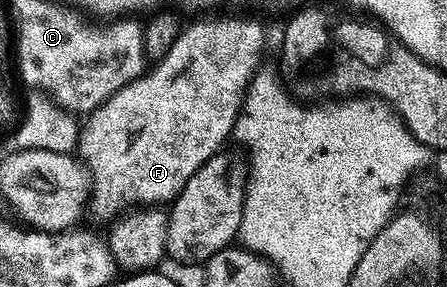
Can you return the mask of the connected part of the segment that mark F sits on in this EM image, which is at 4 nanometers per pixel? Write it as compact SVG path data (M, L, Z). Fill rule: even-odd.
M214 16L203 17L206 18L203 22L194 22L191 26L183 25L181 30L178 31L178 38L175 43L172 44L162 59L155 61L141 78L132 80L127 86L116 91L104 104L100 104L96 109L91 110L85 121L81 123L78 131L76 154L82 165L90 171L92 197L89 199L88 206L90 210L94 209L96 217L114 220L131 208L142 208L147 204L169 204L173 202L175 196L184 188L184 184L188 184L192 172L196 172L196 168L203 166L213 154L219 153L225 147L222 145L225 144L226 138L228 142L228 139L233 135L234 122L242 109L246 87L249 86L255 70L259 69L260 66L258 57L262 54L262 45L266 42L266 34L262 31L261 24L253 22L250 18L210 17Z

